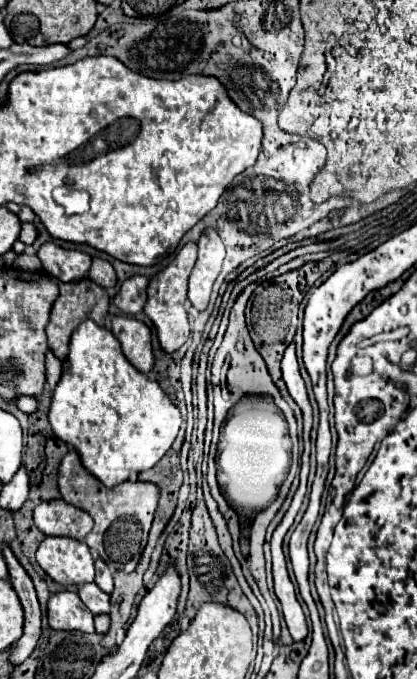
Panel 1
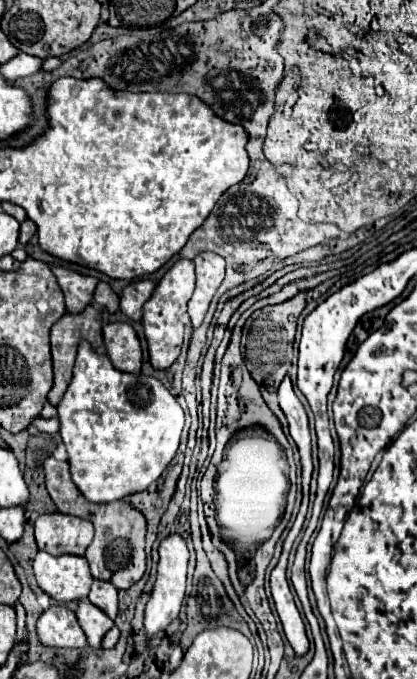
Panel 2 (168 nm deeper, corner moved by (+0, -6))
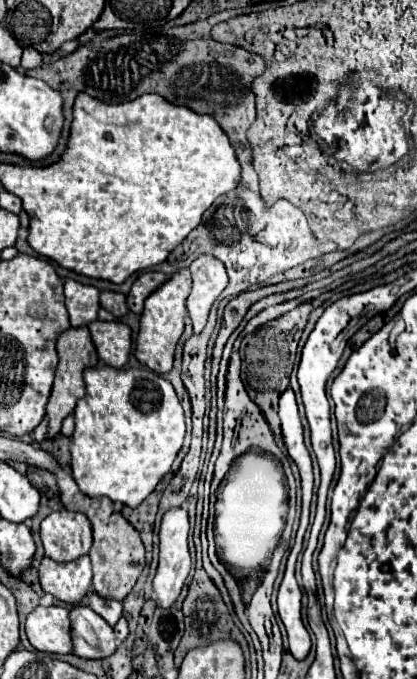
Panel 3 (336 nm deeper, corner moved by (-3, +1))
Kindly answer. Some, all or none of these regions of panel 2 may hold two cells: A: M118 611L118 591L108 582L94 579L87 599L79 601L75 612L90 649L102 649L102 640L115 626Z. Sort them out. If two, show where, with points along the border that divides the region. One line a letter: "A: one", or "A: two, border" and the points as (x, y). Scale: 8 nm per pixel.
A: two, border (86, 600), (100, 610), (114, 621)

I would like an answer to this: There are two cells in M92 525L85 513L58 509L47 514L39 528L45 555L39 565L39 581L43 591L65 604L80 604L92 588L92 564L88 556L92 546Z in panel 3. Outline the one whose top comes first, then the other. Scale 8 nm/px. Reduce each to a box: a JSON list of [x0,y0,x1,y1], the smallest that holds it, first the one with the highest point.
[[39,508,92,562],[38,555,92,604]]

